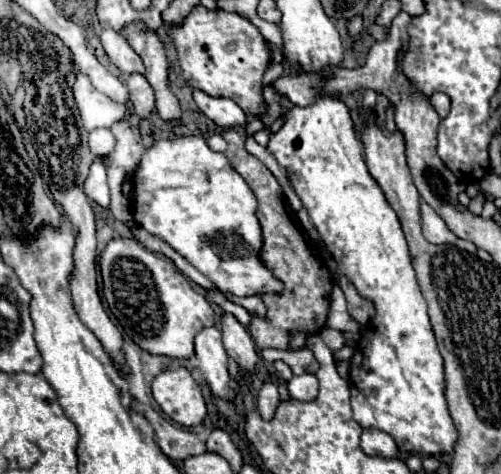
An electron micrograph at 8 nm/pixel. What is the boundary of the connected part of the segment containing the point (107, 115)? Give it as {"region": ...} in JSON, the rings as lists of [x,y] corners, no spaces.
{"region":[[[77,74],[75,76],[75,84],[73,84],[73,96],[75,96],[75,104],[79,108],[81,120],[83,120],[83,128],[87,132],[95,130],[95,128],[111,128],[113,122],[121,120],[127,112],[125,106],[113,102],[111,98],[107,98],[105,94],[101,94],[85,74]]]}

